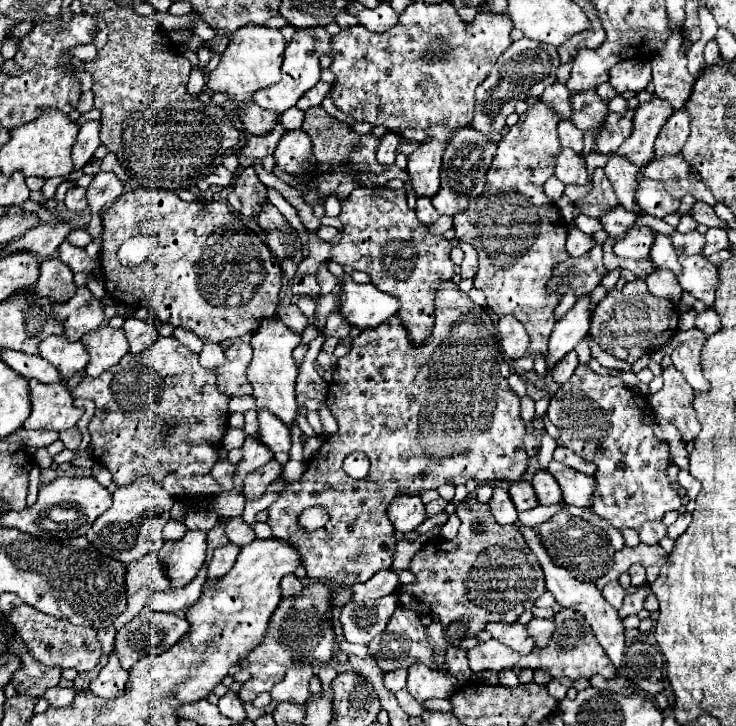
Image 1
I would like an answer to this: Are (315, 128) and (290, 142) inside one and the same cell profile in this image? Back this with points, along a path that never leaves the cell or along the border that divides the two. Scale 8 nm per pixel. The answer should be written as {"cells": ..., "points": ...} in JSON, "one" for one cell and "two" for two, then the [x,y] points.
{"cells":"two","points":[[299,178],[301,175],[313,173],[313,171],[317,168],[317,160],[313,154],[313,144],[311,138],[309,138],[307,133],[301,129]]}

